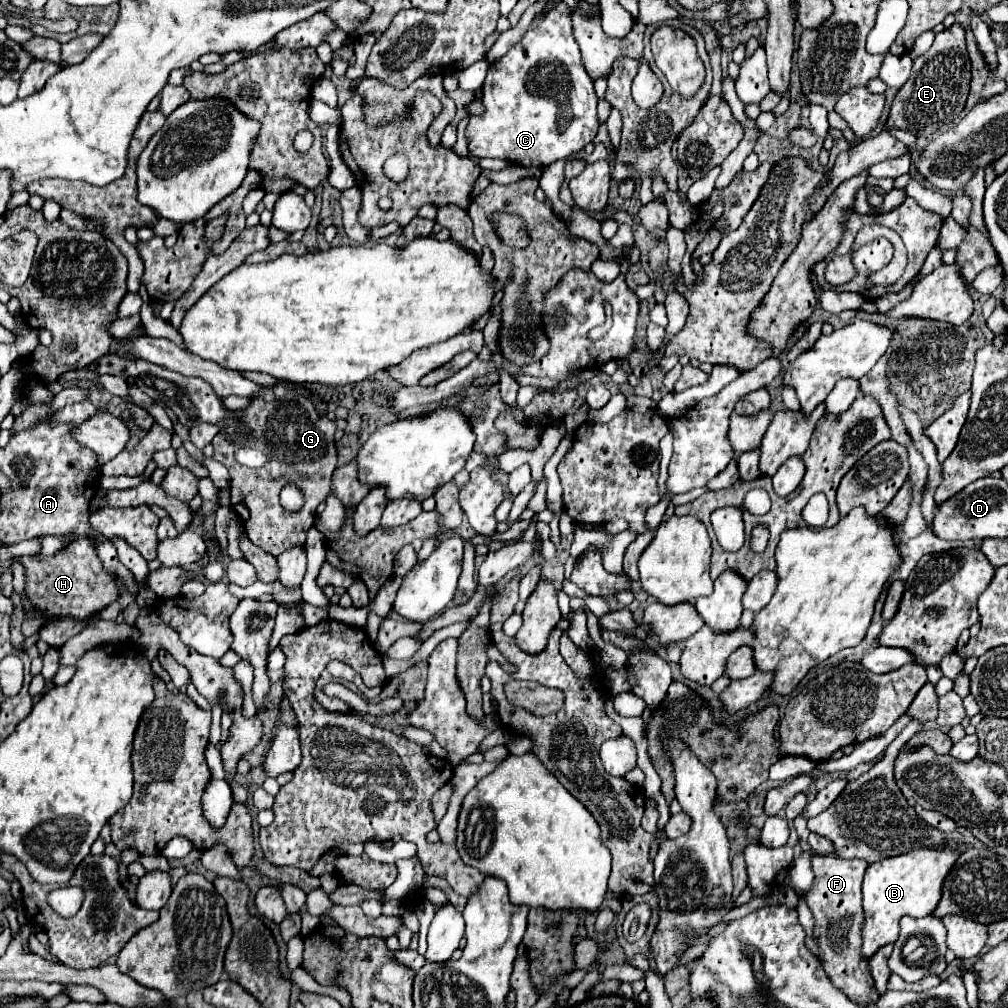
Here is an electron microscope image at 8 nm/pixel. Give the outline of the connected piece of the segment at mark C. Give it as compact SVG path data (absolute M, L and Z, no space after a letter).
M563 1L551 7L541 23L529 25L521 41L517 41L499 61L489 65L483 83L483 107L485 111L477 117L471 117L467 125L469 151L475 159L497 157L515 165L547 167L581 151L593 141L599 129L597 97L593 91L593 79L583 67L579 45L573 37L571 9Z

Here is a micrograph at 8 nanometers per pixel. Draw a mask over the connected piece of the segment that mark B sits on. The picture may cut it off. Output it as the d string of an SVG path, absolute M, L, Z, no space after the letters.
M953 845L953 849L915 849L905 855L889 857L877 863L871 863L865 871L863 879L863 945L861 945L861 957L871 959L877 949L881 949L887 943L895 943L899 937L899 919L903 915L911 917L925 917L931 915L937 907L937 901L941 899L941 885L947 877L949 869L957 861L959 845Z

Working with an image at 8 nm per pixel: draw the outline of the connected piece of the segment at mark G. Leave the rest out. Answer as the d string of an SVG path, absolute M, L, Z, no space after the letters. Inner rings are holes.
M285 381L275 387L263 387L261 395L251 399L251 405L243 409L243 423L251 425L253 431L261 435L257 447L263 447L265 455L269 457L265 467L249 469L239 465L233 455L233 445L229 445L221 433L213 439L213 459L229 469L231 505L245 525L247 537L253 545L261 547L273 557L299 545L299 534L311 527L311 519L314 525L317 505L327 499L331 475L337 463L337 449L333 441L335 423L321 417L315 411L315 401L297 395L293 387L293 383ZM257 415L269 415L267 423L259 423ZM289 483L295 483L301 491L305 491L305 505L297 513L285 513L279 503L279 493L283 485Z

